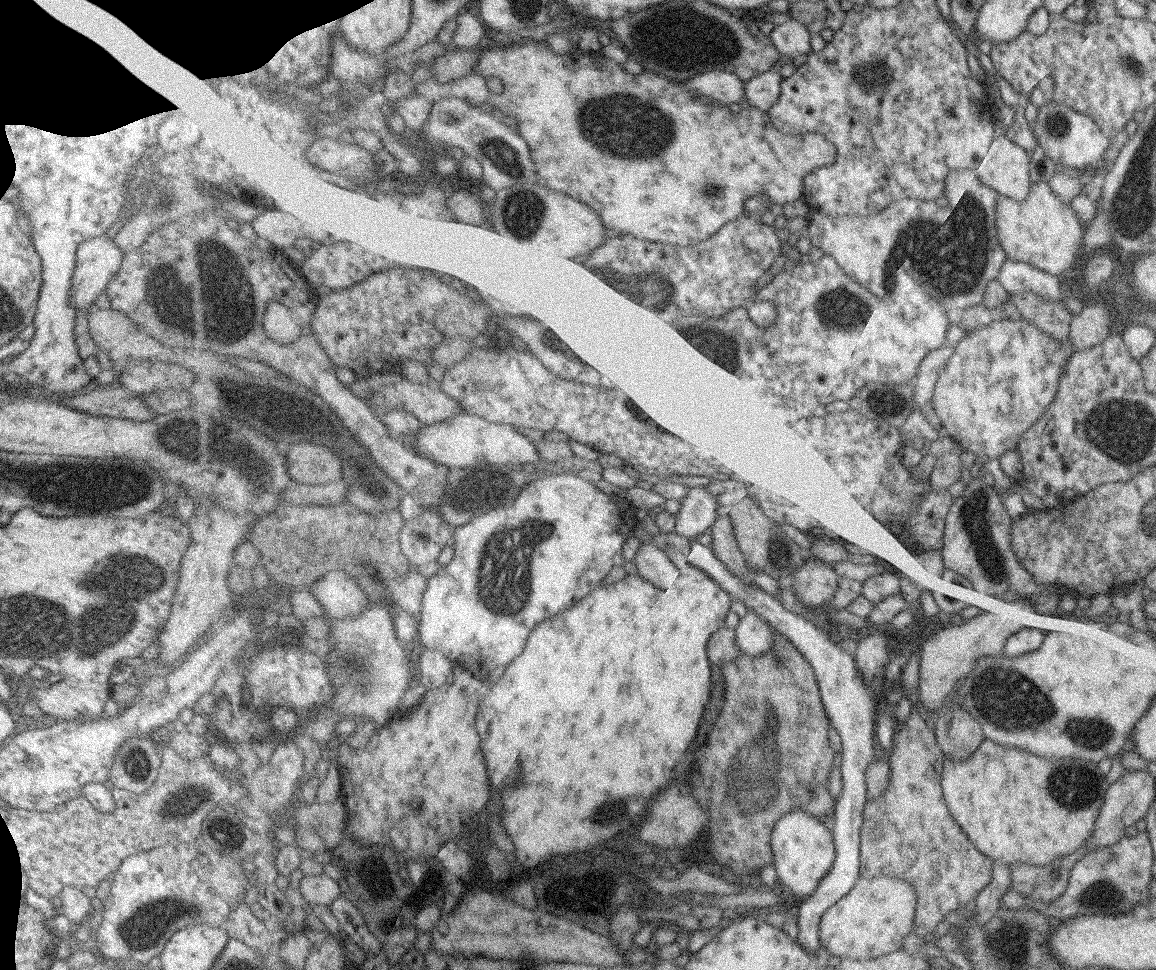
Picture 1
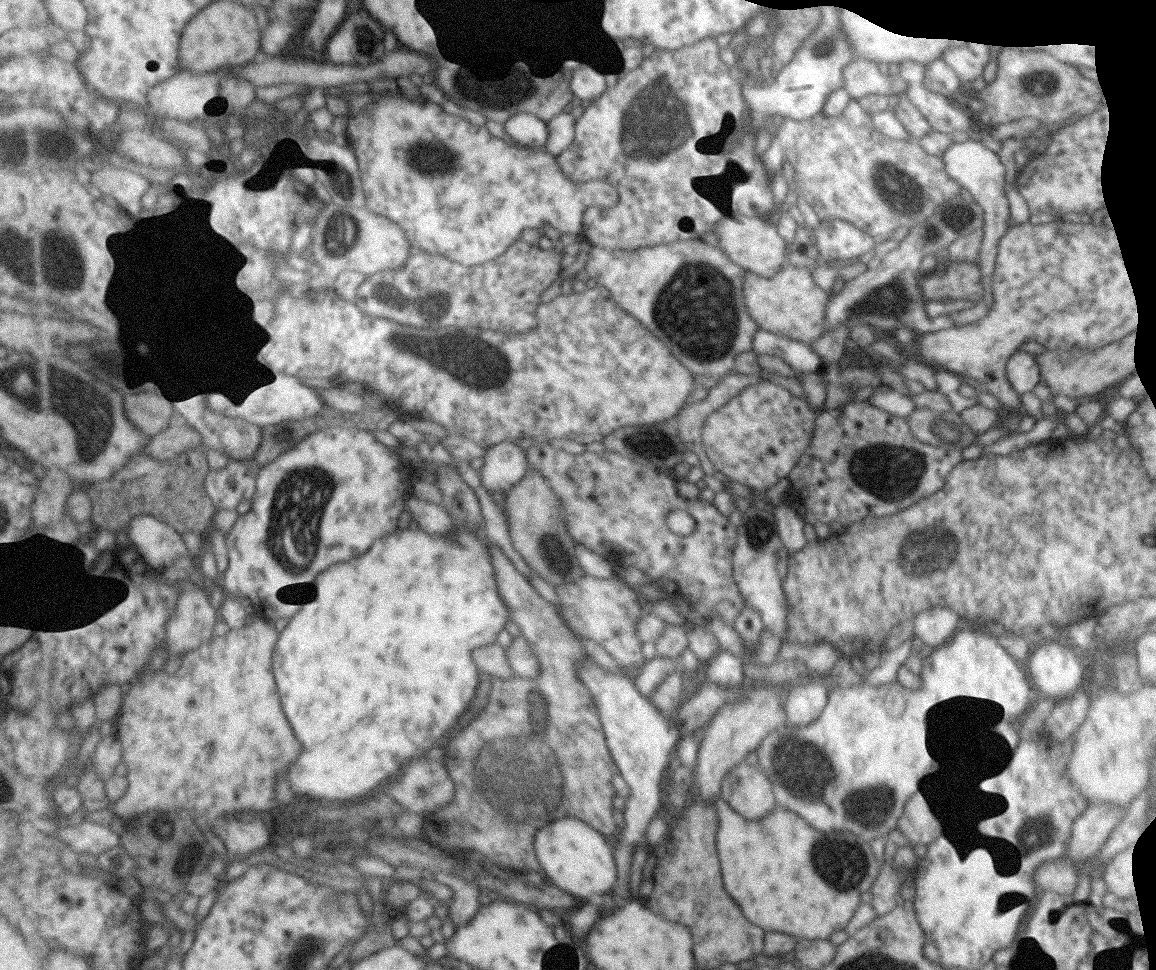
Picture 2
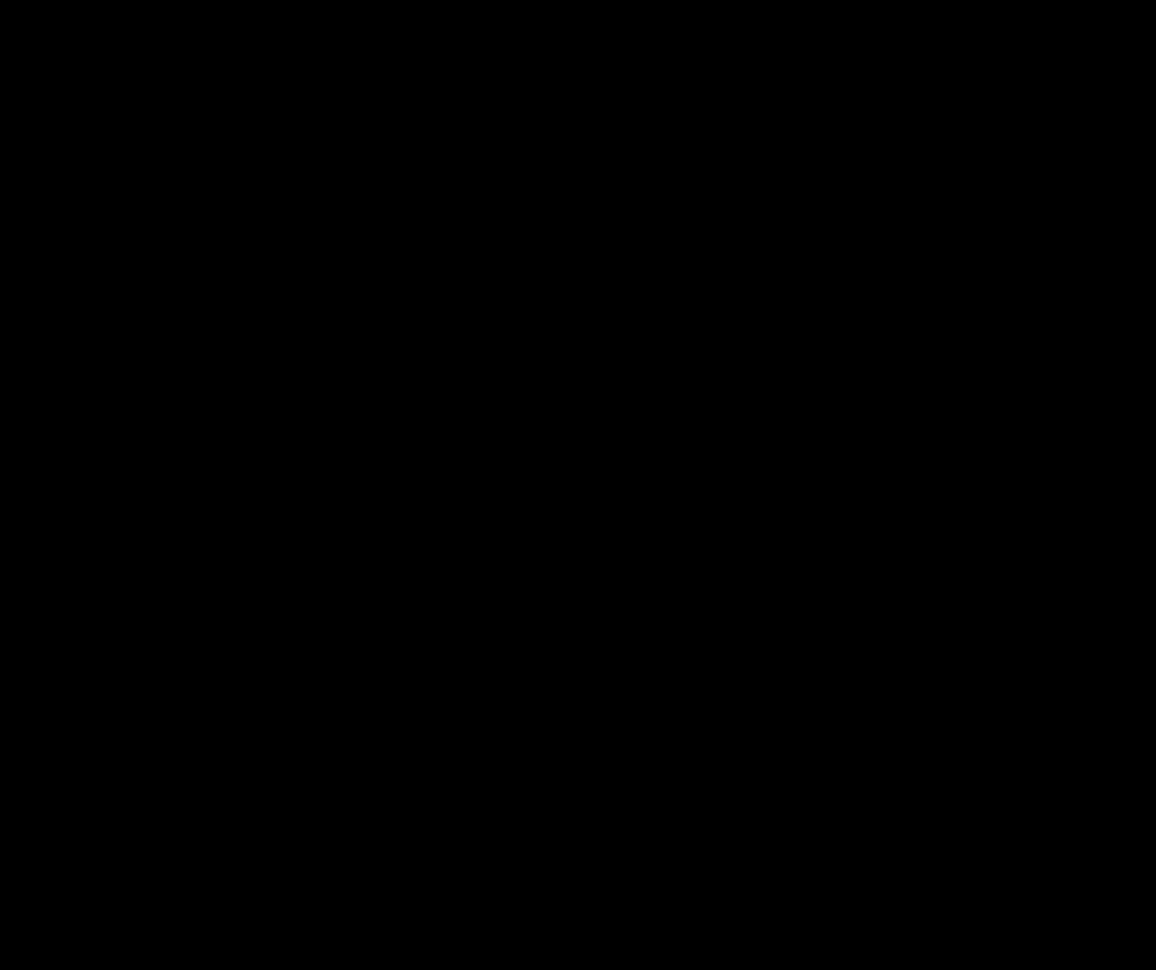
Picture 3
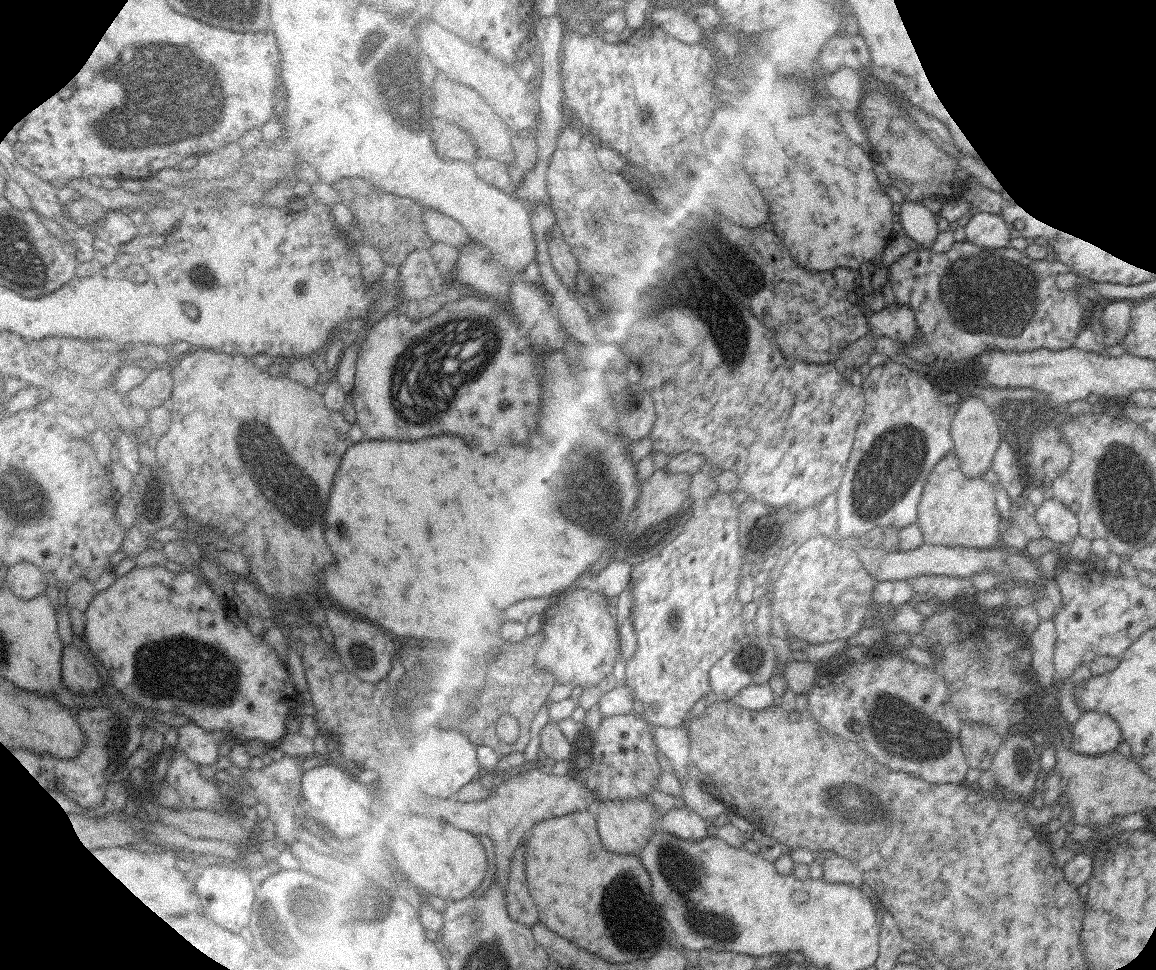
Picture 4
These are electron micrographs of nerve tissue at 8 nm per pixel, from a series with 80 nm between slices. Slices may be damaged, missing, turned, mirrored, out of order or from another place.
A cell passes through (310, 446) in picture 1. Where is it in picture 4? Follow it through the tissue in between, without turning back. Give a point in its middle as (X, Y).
(453, 143)

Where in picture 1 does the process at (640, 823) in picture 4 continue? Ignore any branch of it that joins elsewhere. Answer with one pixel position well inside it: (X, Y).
(958, 735)

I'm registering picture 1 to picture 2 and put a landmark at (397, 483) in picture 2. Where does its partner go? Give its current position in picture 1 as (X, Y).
(607, 525)

